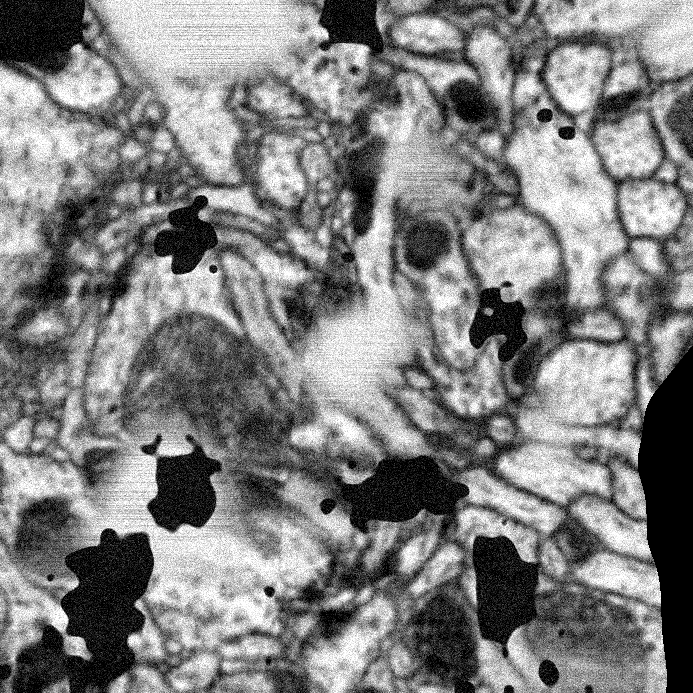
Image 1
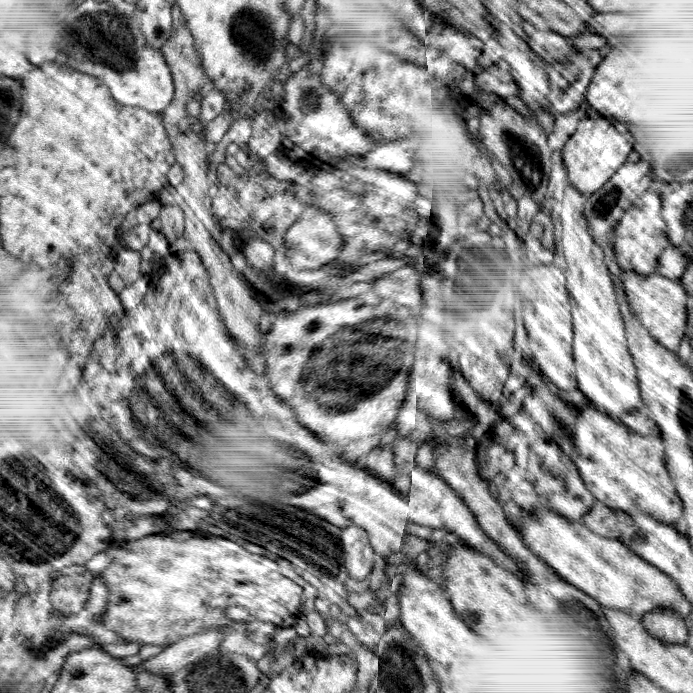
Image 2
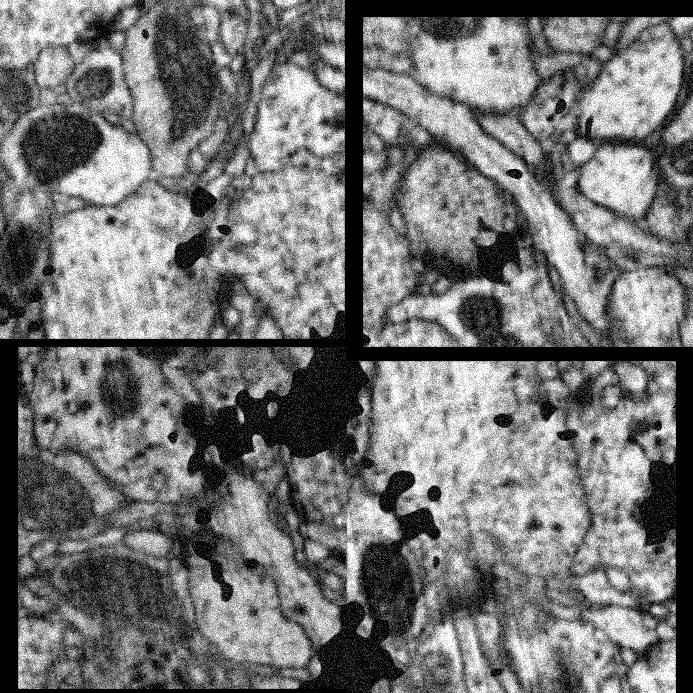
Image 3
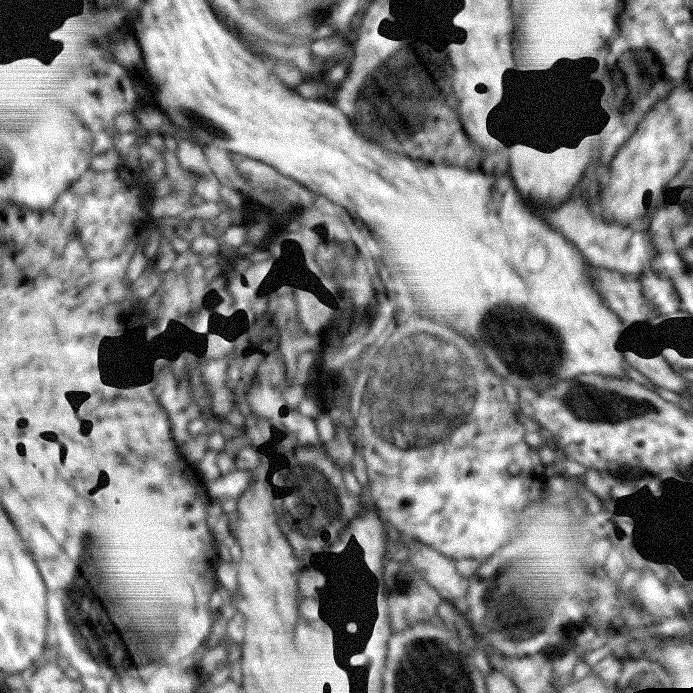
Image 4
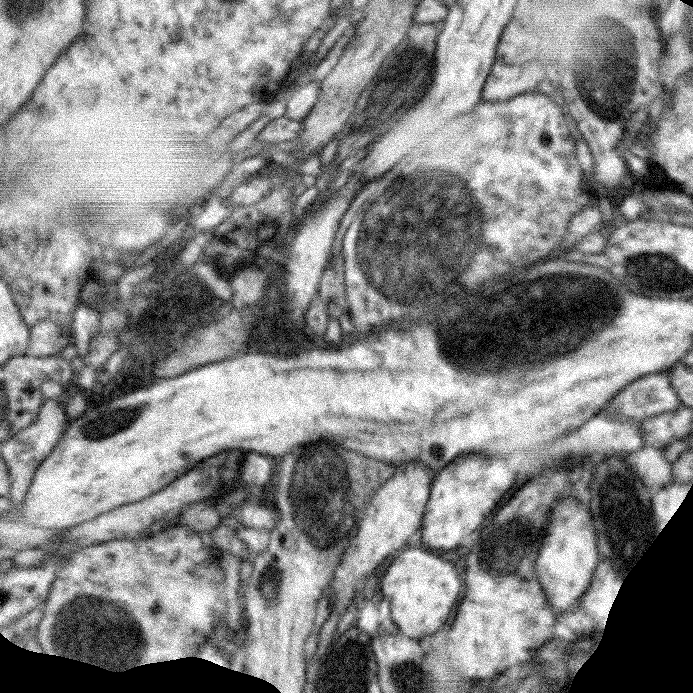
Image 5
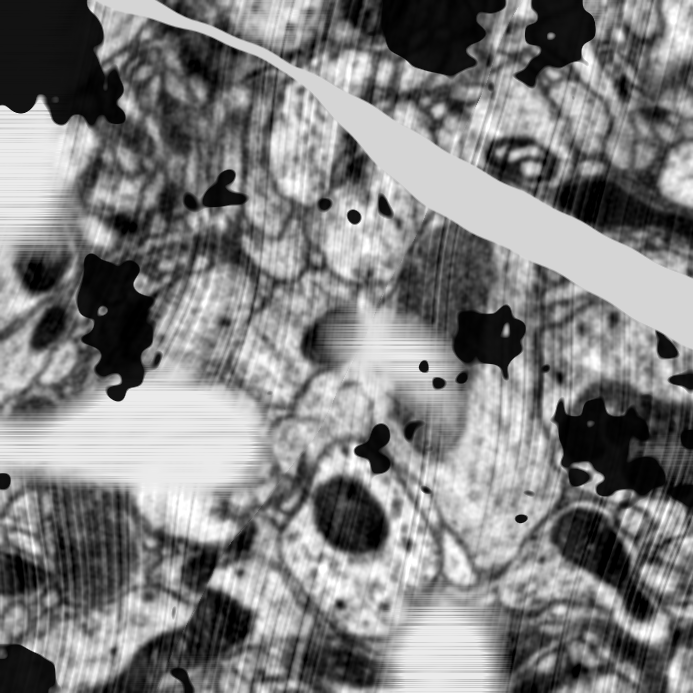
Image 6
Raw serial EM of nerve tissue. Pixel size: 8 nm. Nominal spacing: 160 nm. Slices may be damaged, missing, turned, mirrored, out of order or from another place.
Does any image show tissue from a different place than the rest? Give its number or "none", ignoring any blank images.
6

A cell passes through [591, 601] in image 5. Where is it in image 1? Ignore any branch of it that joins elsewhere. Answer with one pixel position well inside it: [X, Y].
[632, 149]

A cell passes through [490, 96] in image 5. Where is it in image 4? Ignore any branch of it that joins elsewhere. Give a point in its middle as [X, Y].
[437, 570]

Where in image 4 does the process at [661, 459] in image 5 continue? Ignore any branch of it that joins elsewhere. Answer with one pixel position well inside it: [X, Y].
[671, 230]

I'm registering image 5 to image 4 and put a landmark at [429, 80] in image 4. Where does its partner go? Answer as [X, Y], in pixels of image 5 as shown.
[336, 525]

